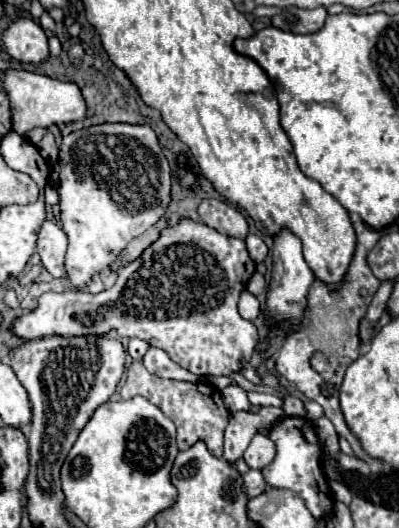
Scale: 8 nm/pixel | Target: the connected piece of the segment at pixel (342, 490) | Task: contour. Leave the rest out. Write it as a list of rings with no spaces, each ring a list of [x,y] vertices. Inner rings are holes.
[[[331,480],[329,486],[331,486],[331,492],[333,492],[335,500],[341,500],[341,502],[345,502],[345,504],[351,502],[351,492],[349,492],[349,488],[347,488],[345,484],[341,484],[341,482],[337,482],[337,480]]]

